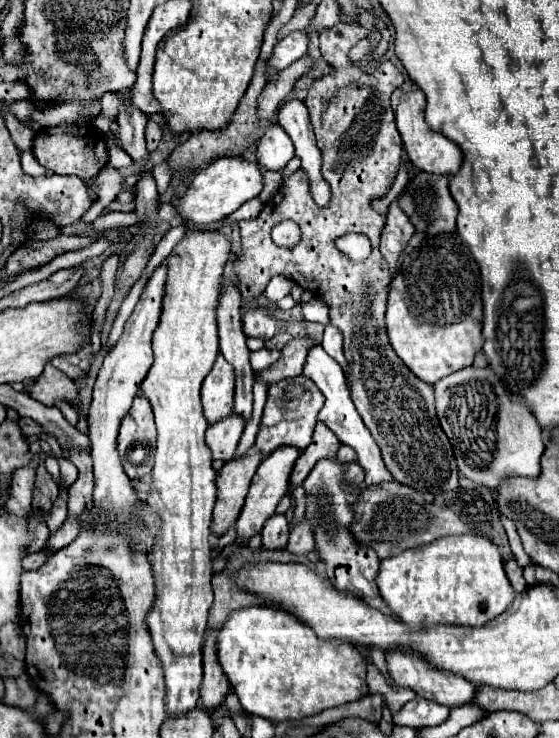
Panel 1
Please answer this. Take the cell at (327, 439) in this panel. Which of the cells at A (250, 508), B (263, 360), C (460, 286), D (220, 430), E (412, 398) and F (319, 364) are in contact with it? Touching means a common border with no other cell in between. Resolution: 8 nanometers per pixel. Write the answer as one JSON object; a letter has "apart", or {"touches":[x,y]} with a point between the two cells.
{"A":{"touches":[292,471]},"B":"apart","C":"apart","D":"apart","E":"apart","F":{"touches":[331,430]}}

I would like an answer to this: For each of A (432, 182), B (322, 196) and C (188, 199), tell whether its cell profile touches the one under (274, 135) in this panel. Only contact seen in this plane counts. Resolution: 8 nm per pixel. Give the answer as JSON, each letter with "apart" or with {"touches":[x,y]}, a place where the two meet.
{"A":"apart","B":{"touches":[288,135]},"C":{"touches":[260,166]}}

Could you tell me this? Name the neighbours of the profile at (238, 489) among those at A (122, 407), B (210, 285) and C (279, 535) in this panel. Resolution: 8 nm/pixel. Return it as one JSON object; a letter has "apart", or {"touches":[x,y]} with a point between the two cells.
{"A":"apart","B":{"touches":[213,505]},"C":"apart"}

